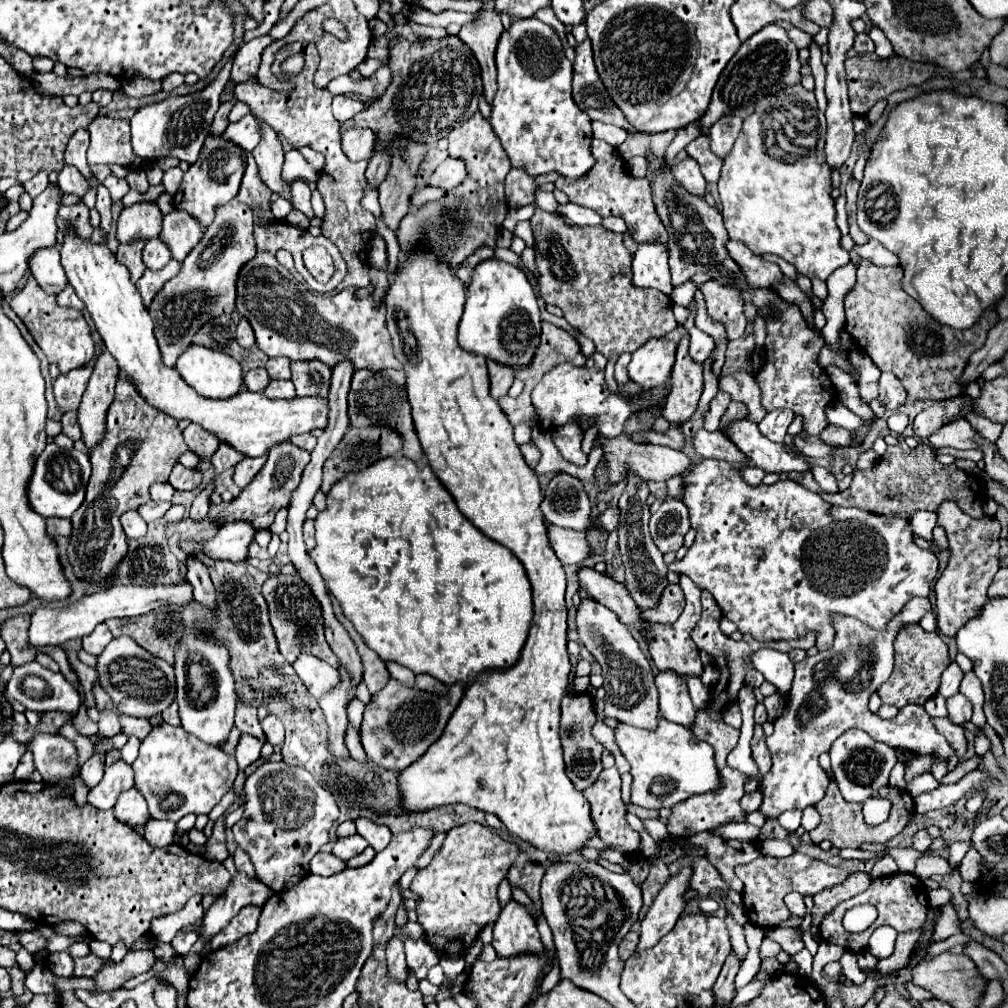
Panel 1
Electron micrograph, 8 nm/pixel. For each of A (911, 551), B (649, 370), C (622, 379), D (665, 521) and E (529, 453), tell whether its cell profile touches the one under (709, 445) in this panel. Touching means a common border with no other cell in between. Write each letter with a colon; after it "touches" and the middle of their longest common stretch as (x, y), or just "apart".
A: touches (725, 461)
B: apart
C: apart
D: apart
E: apart

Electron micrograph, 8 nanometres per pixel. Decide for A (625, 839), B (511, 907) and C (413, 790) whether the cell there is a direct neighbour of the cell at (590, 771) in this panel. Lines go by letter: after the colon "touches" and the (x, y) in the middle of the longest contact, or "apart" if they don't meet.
A: touches (594, 782)
B: apart
C: touches (562, 747)

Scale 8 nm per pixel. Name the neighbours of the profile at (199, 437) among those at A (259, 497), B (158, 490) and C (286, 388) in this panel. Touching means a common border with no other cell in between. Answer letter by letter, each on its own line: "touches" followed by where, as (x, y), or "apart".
A: apart
B: apart
C: apart

